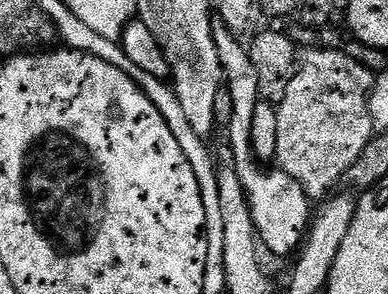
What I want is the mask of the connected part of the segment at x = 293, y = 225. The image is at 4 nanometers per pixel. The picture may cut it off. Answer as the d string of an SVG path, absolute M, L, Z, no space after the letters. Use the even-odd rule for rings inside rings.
M224 26L214 27L213 37L219 50L219 62L223 73L224 87L231 94L233 109L231 122L227 126L229 140L227 147L233 152L233 164L239 174L239 182L243 186L245 196L249 200L249 209L253 215L253 227L256 235L277 256L292 257L300 249L303 242L293 242L293 232L299 232L299 238L304 241L307 229L311 223L311 201L304 190L286 172L257 172L259 167L255 159L251 142L251 122L255 108L261 100L259 94L259 78L255 75L255 66L251 66L249 49L244 43L240 44L238 37L231 29ZM229 48L233 53L229 53Z

